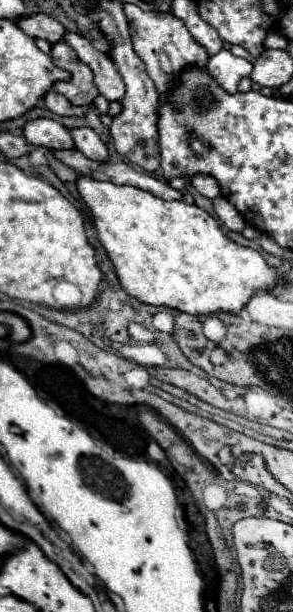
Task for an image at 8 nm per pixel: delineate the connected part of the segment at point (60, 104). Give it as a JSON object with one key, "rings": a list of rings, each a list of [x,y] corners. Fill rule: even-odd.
{"rings":[[[49,89],[49,91],[45,93],[43,103],[45,103],[47,109],[51,109],[51,111],[57,113],[57,115],[83,115],[83,113],[85,113],[83,107],[77,107],[77,105],[69,103],[63,95],[55,93],[53,89]]]}

